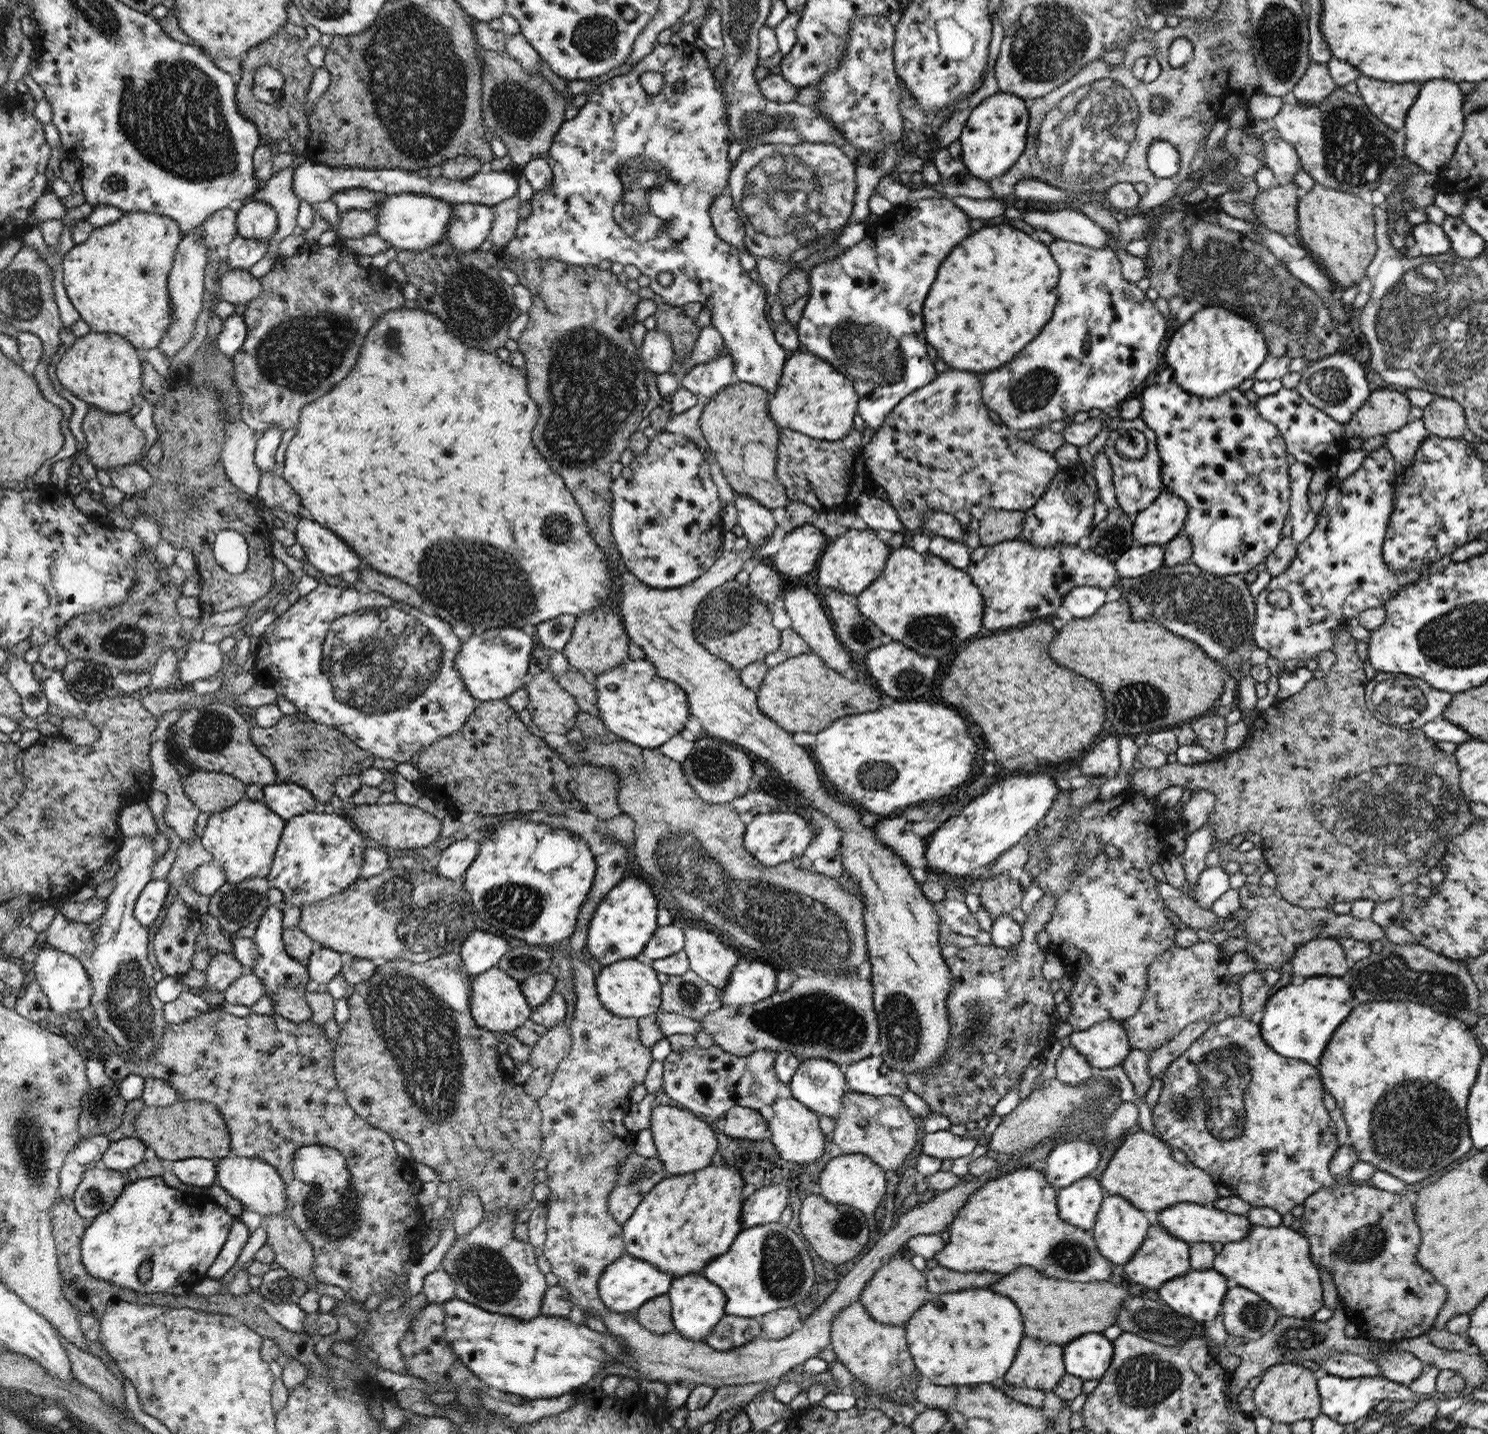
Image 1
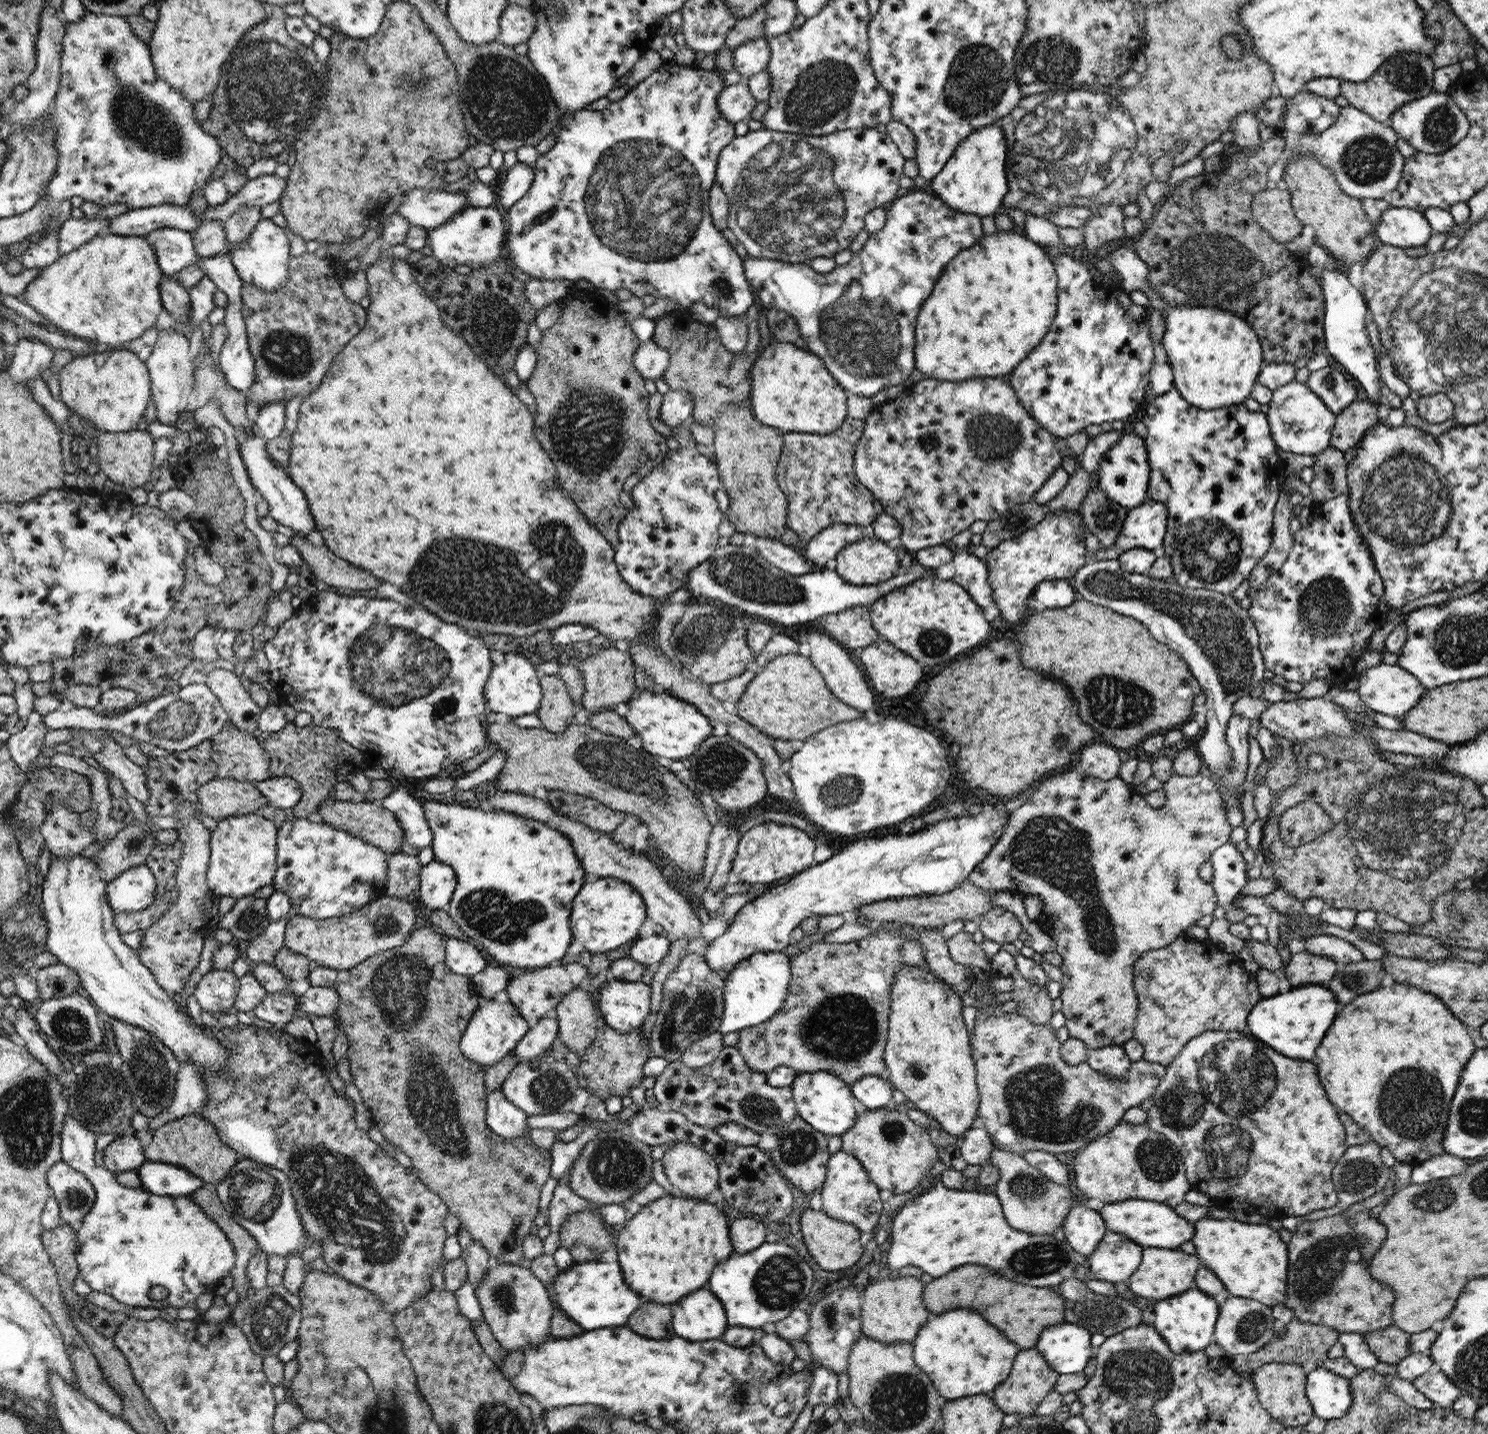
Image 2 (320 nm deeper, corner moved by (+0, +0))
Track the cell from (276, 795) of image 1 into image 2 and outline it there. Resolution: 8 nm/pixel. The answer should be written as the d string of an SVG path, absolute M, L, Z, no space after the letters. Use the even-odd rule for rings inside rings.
M289 776L255 782L256 787L268 798L272 806L284 810L294 808L303 797L299 784Z

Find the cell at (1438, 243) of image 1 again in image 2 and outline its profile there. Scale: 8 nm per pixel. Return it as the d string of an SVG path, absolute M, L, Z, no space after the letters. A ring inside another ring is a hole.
M1398 207L1384 210L1375 229L1379 244L1403 249L1424 246L1434 233L1423 212Z

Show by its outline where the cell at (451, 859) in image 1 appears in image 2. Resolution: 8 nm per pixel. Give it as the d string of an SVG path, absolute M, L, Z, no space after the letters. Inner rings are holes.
M437 860L422 866L419 874L419 898L424 908L445 910L456 888L456 873L451 866Z

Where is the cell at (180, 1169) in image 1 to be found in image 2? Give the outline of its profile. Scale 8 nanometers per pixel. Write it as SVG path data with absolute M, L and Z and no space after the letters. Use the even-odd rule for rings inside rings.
M158 1161L144 1163L137 1169L141 1188L162 1196L188 1196L204 1185L203 1180L188 1170Z

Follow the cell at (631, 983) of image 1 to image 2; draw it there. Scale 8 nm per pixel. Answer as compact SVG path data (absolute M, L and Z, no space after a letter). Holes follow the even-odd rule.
M609 977L599 989L603 1019L620 1034L636 1031L651 1012L651 985Z

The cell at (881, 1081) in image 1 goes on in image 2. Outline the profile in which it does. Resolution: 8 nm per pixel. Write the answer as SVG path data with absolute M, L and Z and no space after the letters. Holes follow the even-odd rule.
M869 1074L852 1085L856 1100L862 1102L868 1109L886 1107L893 1100L892 1090L888 1075Z

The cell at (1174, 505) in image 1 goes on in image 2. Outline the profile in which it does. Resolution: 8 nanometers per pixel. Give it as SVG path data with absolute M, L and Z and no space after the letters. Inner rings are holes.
M1150 498L1136 508L1129 509L1115 540L1122 551L1142 548L1160 552L1167 531L1167 508Z

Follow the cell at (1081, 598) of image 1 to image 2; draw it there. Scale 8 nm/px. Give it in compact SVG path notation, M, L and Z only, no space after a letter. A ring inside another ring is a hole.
M1069 579L1039 582L1031 598L1042 602L1046 609L1062 608L1080 598Z

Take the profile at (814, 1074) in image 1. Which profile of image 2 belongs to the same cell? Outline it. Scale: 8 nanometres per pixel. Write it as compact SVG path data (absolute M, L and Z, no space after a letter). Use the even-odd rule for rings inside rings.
M816 1071L799 1073L791 1084L799 1116L812 1125L818 1132L828 1136L842 1136L855 1126L856 1110L854 1110L854 1093L846 1081L840 1080L835 1073Z

